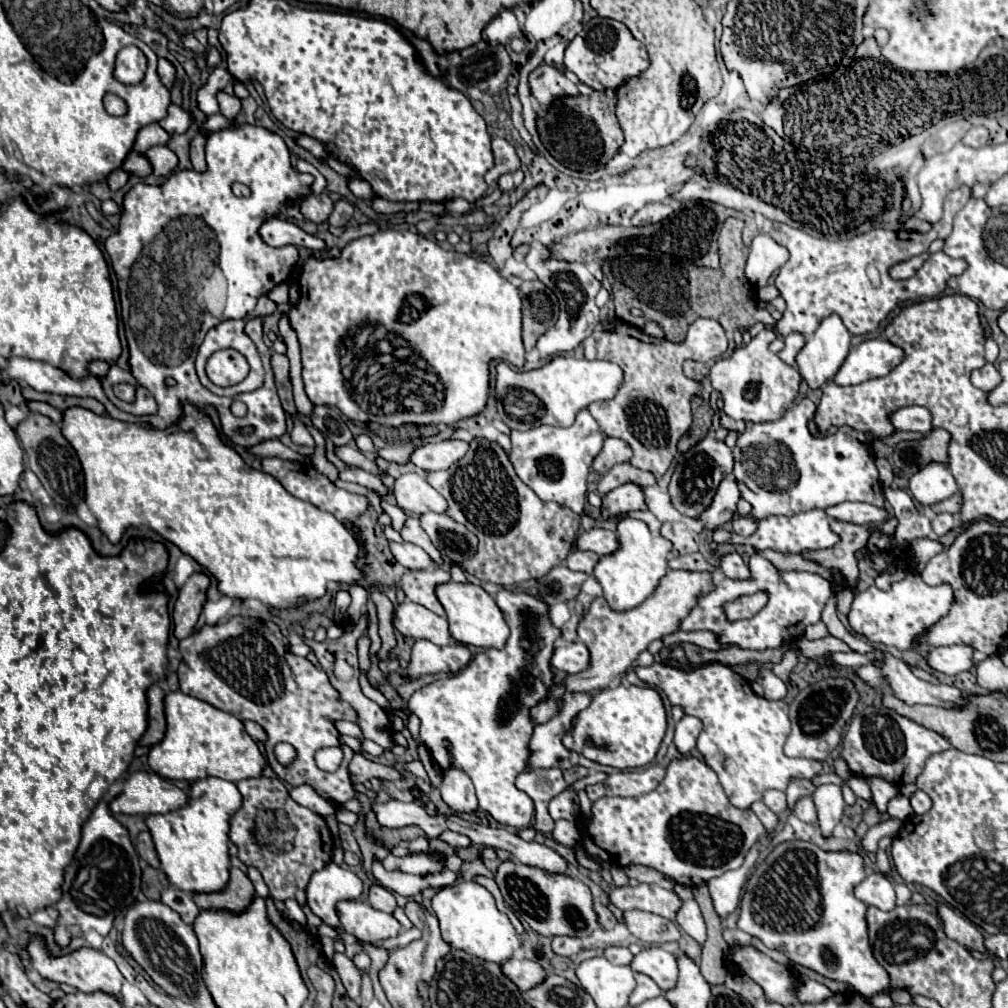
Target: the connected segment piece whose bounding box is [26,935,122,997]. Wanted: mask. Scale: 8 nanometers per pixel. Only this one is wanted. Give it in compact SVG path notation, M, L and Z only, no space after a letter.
M30 935L30 941L26 945L26 951L30 955L30 961L28 961L28 967L38 971L44 979L48 981L56 981L56 983L68 983L72 987L76 987L78 991L86 991L86 993L92 993L92 991L106 991L106 993L112 993L116 997L120 997L120 981L122 981L122 975L116 967L116 963L106 957L102 951L96 951L92 947L80 947L68 955L60 955L60 957L52 957L44 945L44 939L40 935Z

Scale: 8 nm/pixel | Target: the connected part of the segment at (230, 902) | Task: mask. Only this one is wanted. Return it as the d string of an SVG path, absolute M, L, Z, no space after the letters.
M230 867L230 881L224 887L224 891L216 893L196 893L192 895L194 903L200 909L228 909L234 913L240 913L250 905L254 897L254 887L246 873L242 873L236 867Z

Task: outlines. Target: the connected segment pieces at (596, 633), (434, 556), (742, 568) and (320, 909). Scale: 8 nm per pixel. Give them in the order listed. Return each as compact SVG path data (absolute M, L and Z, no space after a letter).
M668 569L664 579L660 579L656 591L634 609L612 611L612 607L608 607L604 597L596 597L588 613L582 617L578 625L578 639L584 641L584 645L590 651L590 667L576 675L568 675L564 683L554 683L552 687L548 687L546 699L542 699L538 705L530 709L530 719L536 725L540 725L556 717L560 713L560 703L566 693L594 693L598 689L610 687L616 679L620 679L632 667L640 651L644 651L650 641L662 639L664 635L676 631L678 623L696 605L698 597L712 589L714 589L714 583L710 573L690 573L690 571Z
M408 517L406 523L404 523L404 527L402 527L402 531L400 531L400 535L402 535L404 541L410 541L410 543L422 547L422 549L430 555L432 561L442 563L442 555L440 555L440 551L436 551L436 547L432 547L432 541L428 539L428 535L424 535L424 529L420 527L418 517Z
M728 553L720 557L720 569L730 579L748 579L748 567L738 553Z
M328 863L322 871L316 871L306 887L306 903L314 915L332 927L340 927L336 915L336 903L342 899L358 899L362 893L362 881L348 869Z

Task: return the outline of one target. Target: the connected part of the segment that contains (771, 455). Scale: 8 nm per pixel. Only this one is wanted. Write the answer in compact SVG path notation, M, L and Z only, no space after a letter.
M802 399L790 407L780 419L764 423L746 423L744 433L740 433L734 447L734 477L738 479L742 499L752 505L752 515L736 517L732 521L738 535L752 535L756 531L756 519L766 519L772 515L794 515L810 509L826 509L844 501L864 501L876 507L884 507L884 491L878 479L878 469L874 465L870 437L852 427L840 427L836 435L812 435L808 423L814 419L816 405L810 399Z

